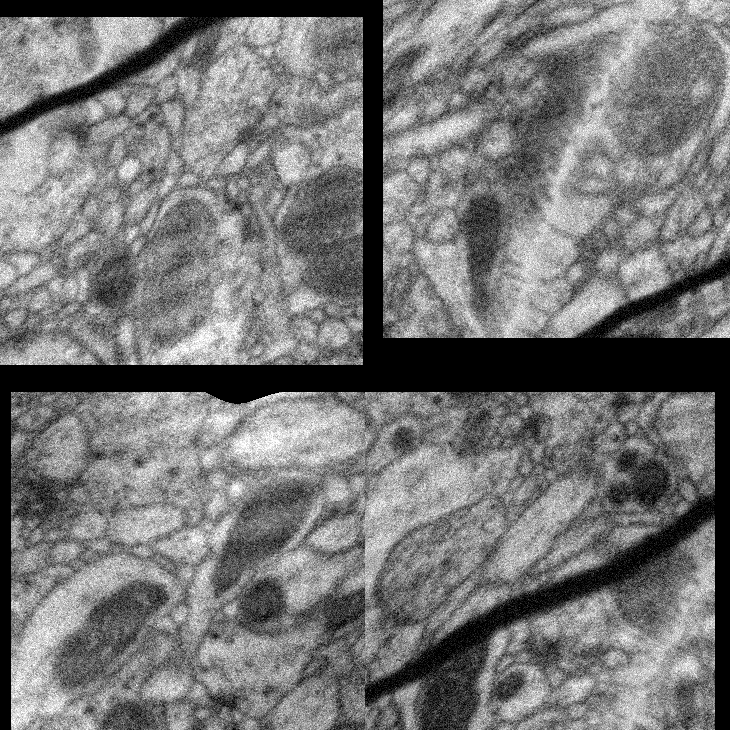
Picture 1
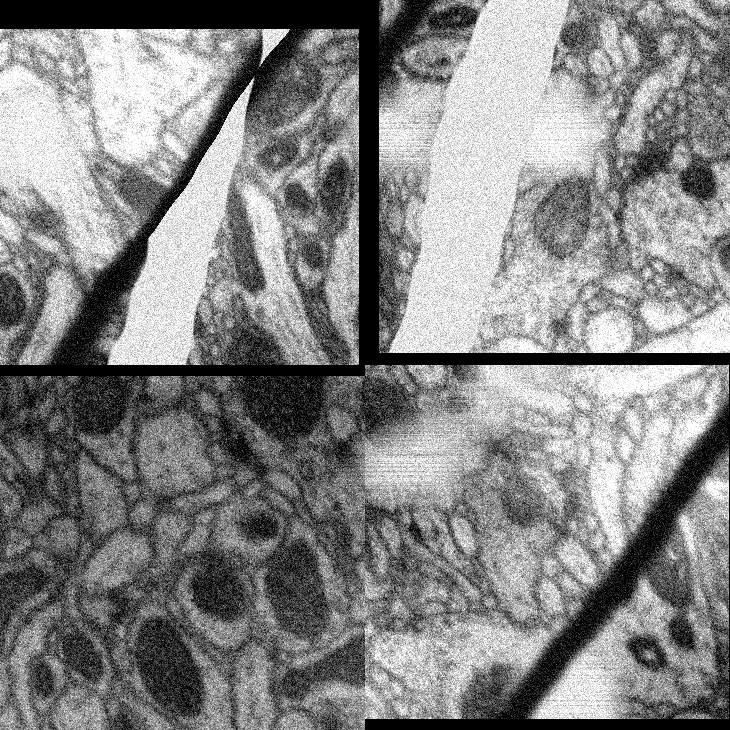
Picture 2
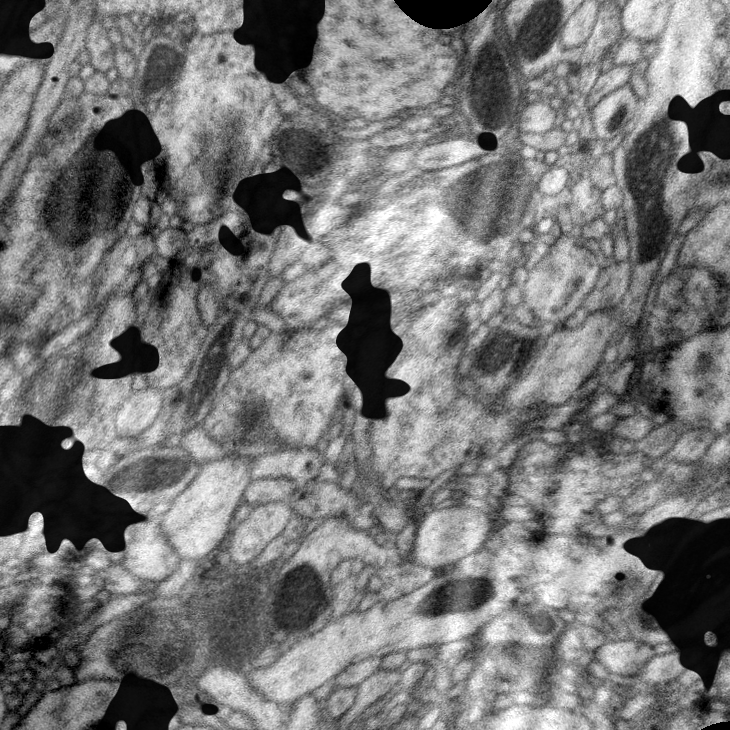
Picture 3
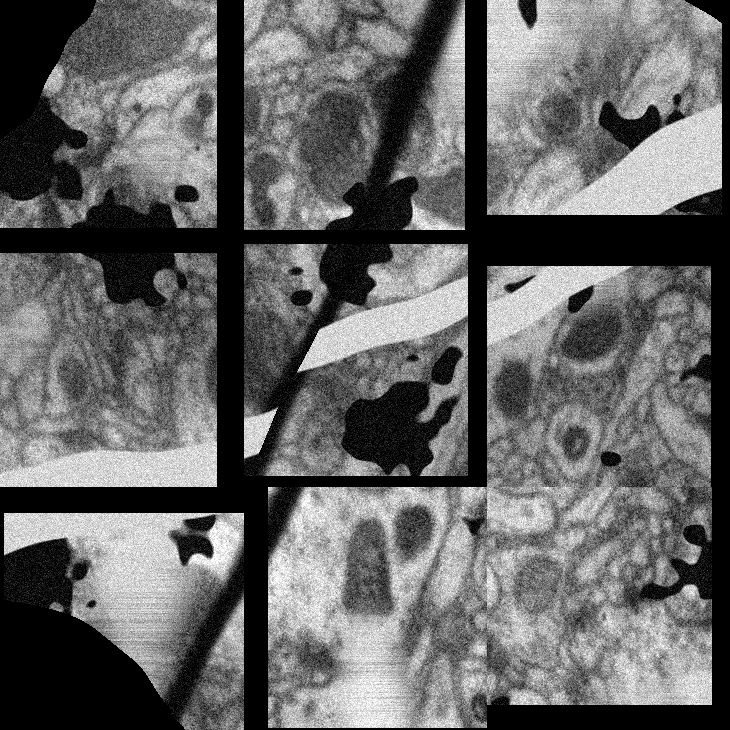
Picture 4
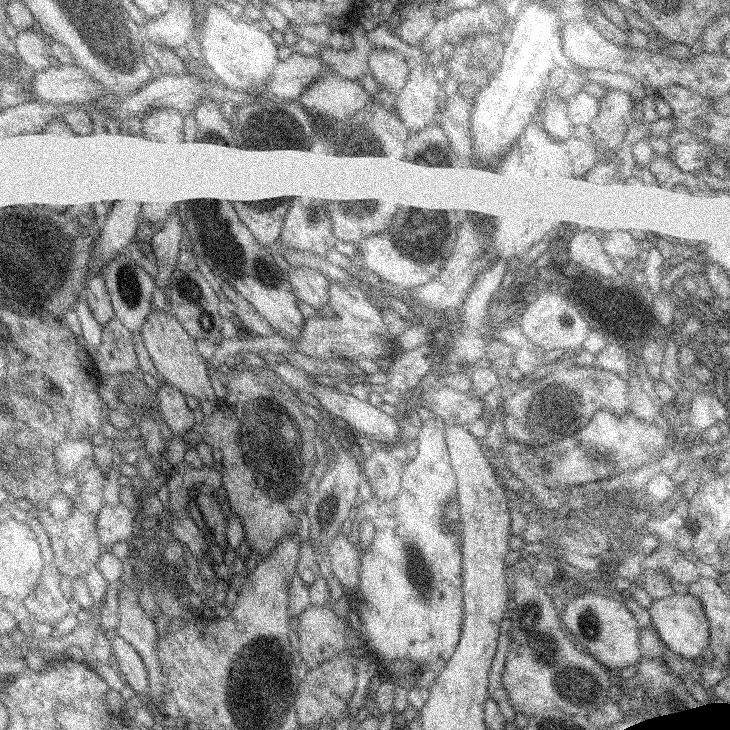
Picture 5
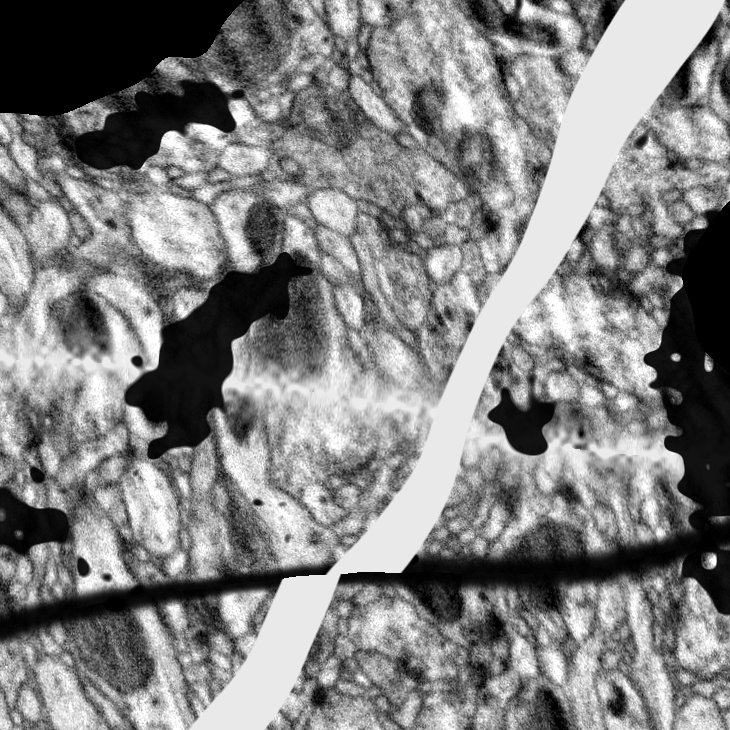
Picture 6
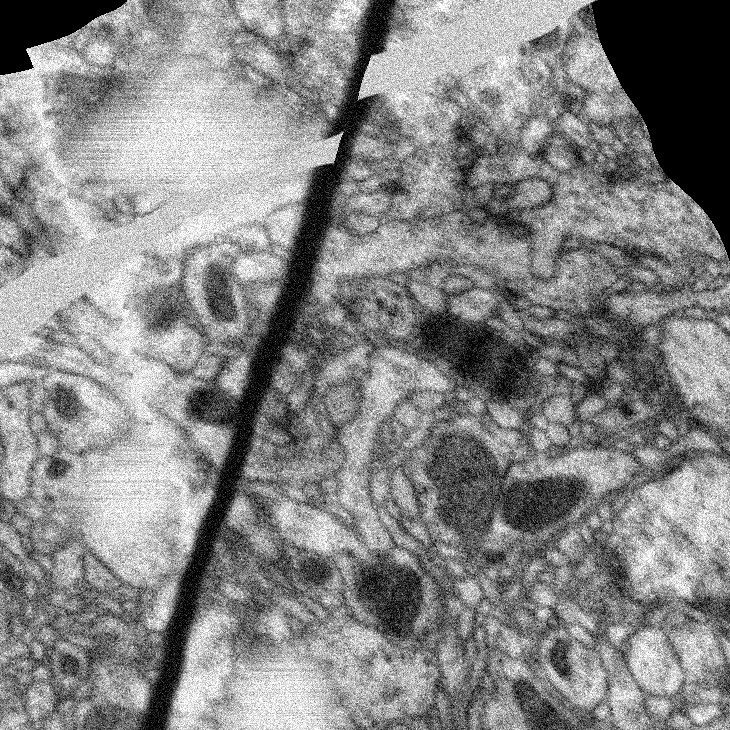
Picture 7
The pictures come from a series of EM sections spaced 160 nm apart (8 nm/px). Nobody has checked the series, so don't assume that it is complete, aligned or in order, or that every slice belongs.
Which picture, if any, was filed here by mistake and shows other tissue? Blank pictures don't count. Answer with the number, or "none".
none

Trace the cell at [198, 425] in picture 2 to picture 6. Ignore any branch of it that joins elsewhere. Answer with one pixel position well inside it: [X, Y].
[175, 229]

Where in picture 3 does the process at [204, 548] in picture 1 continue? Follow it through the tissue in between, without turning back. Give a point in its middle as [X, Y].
[623, 656]

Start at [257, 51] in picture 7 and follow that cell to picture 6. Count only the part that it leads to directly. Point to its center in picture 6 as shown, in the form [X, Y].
[373, 107]

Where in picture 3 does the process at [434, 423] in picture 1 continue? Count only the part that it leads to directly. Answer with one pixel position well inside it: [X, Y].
[692, 444]

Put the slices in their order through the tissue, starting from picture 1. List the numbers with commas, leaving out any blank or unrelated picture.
1, 3, 6, 7, 5, 4, 2

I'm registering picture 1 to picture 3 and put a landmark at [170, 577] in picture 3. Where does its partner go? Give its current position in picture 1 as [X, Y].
[632, 204]

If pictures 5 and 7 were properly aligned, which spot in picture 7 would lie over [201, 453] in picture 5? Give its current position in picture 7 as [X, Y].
[137, 633]

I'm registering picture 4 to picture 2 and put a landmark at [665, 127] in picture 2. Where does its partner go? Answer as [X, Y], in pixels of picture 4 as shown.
[652, 551]

